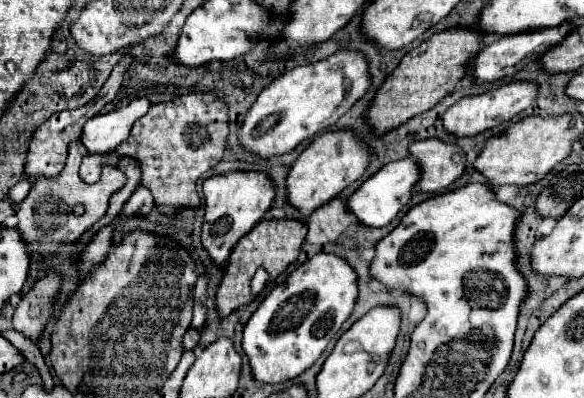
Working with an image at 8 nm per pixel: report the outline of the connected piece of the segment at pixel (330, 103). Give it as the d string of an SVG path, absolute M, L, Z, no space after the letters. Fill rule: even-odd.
M341 49L323 61L293 67L291 71L279 75L257 97L257 101L245 115L243 127L239 129L239 141L245 149L261 157L273 157L293 151L303 139L331 127L343 113L353 107L355 101L359 101L369 91L369 87L369 63L361 51ZM271 115L277 117L277 123L265 129L263 121Z

